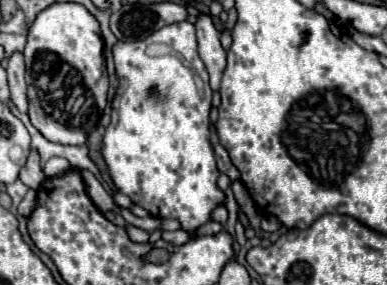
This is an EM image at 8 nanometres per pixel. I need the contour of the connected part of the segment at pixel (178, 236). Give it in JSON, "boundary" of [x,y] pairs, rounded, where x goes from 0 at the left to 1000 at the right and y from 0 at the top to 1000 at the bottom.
{"boundary":[[[452,807],[452,814],[421,814],[421,842],[442,849],[442,856],[457,856],[457,863],[478,856],[478,849],[483,849],[488,835],[494,835],[494,821],[488,821],[488,814],[478,814],[478,807]]]}

